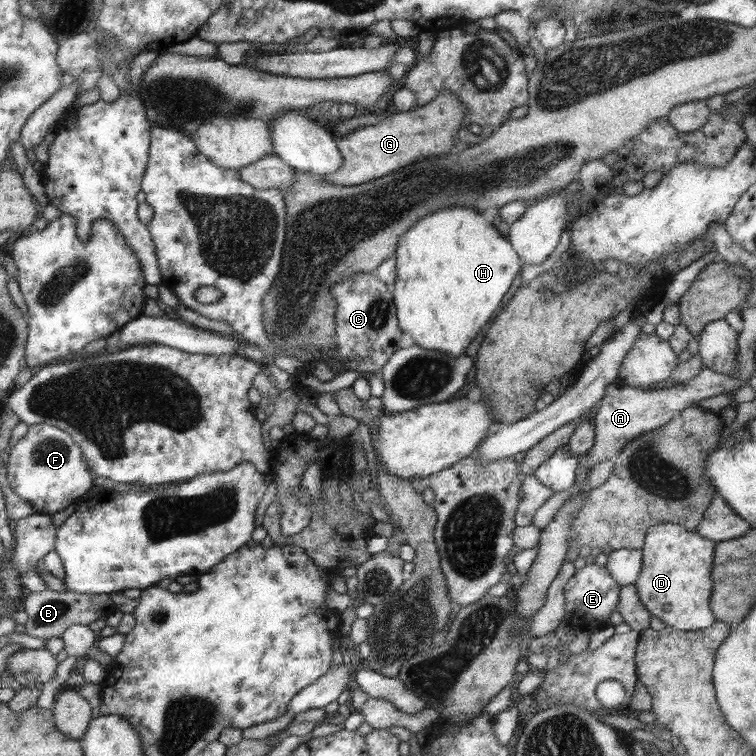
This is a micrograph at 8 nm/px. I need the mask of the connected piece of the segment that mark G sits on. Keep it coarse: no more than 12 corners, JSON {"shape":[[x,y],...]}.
{"shape":[[451,92],[336,137],[321,178],[358,186],[452,153],[463,104]]}

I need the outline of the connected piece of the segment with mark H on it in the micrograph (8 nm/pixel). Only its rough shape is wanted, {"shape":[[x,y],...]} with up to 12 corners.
{"shape":[[445,209],[399,237],[401,332],[453,357],[521,260],[482,214]]}

